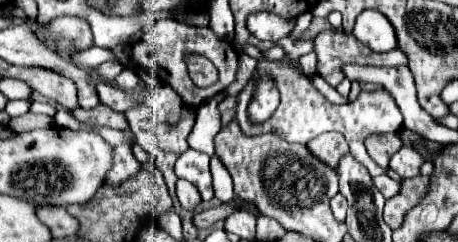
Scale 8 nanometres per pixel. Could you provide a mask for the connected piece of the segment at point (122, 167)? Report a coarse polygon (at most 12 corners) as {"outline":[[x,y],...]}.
{"outline":[[131,142],[113,148],[109,184],[135,176],[141,164],[131,152]]}

